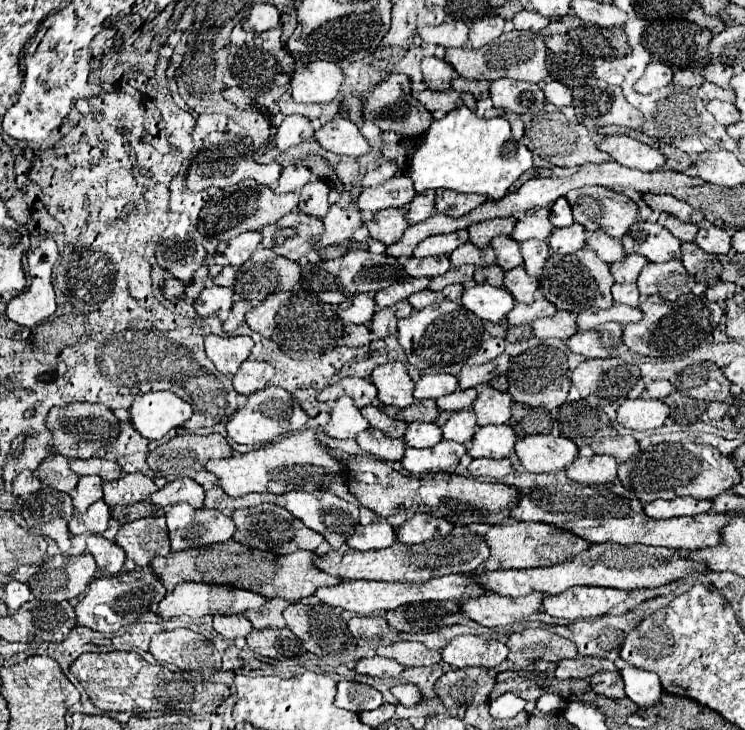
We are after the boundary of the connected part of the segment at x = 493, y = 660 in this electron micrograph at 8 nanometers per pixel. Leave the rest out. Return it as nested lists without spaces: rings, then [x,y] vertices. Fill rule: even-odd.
[[[456,636],[442,650],[442,660],[454,668],[498,668],[506,660],[506,656],[506,644],[498,640],[484,640],[480,636]]]

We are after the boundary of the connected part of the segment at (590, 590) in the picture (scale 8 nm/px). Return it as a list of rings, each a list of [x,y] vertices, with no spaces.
[[[574,586],[562,594],[546,596],[542,600],[542,610],[554,618],[578,620],[578,618],[596,618],[606,614],[612,606],[624,602],[628,592],[614,588],[596,588],[596,586]]]

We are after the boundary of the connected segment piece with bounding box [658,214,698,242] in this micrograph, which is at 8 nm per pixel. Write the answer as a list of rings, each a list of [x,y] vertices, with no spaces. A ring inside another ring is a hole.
[[[660,214],[658,224],[668,228],[680,242],[694,242],[696,232],[698,232],[698,224],[686,224],[672,214]]]

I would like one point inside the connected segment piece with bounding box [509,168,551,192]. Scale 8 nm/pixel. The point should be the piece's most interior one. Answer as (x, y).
(533, 172)

